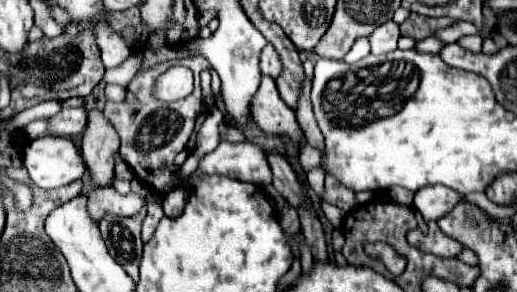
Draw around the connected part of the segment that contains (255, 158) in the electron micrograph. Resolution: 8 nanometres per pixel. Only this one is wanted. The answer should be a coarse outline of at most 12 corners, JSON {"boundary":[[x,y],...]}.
{"boundary":[[249,139],[221,141],[199,169],[263,187],[271,167],[263,147]]}

